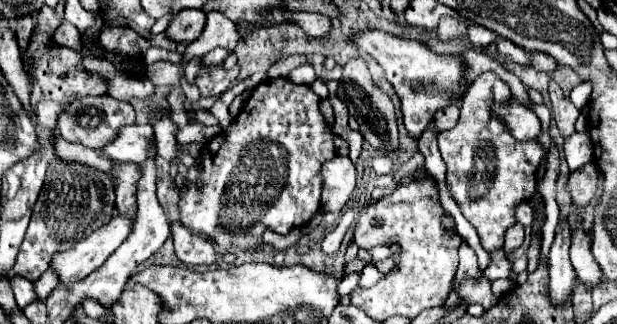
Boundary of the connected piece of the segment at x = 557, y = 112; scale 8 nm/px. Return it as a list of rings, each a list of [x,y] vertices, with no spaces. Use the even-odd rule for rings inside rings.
[[[550,80],[550,84],[548,84],[548,94],[550,94],[552,112],[554,112],[554,120],[558,124],[558,130],[566,138],[574,132],[574,122],[576,122],[580,112],[578,112],[578,108],[574,108],[570,104],[570,100],[562,94],[560,86],[554,80]]]

